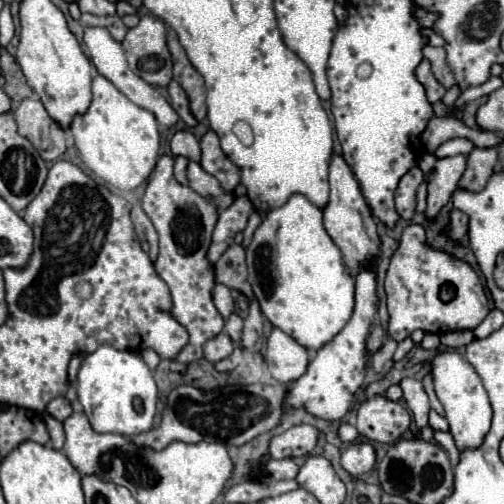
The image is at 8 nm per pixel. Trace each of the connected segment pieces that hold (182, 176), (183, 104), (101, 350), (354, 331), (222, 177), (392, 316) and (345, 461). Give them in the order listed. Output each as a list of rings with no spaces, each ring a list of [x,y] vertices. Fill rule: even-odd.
[[[175,156],[175,176],[181,184],[187,184],[187,164],[189,160],[185,156]]]
[[[171,80],[169,86],[167,86],[167,90],[169,90],[169,96],[171,96],[171,106],[173,106],[173,110],[179,114],[179,118],[181,118],[187,126],[195,126],[197,120],[195,120],[195,118],[191,116],[191,112],[189,112],[189,100],[187,100],[183,88],[181,88],[175,80]]]
[[[103,344],[93,354],[83,358],[77,384],[79,404],[83,406],[83,412],[95,432],[133,436],[153,428],[157,412],[157,386],[153,372],[139,354]]]
[[[371,270],[361,272],[355,278],[355,310],[351,320],[331,342],[327,342],[317,352],[317,356],[309,362],[305,376],[301,376],[301,380],[295,380],[291,384],[291,390],[287,392],[287,398],[285,398],[285,406],[307,408],[313,416],[323,420],[341,420],[345,416],[345,412],[353,402],[355,392],[361,388],[365,380],[365,362],[367,362],[365,340],[377,314],[375,286],[377,286],[375,272]]]
[[[209,130],[201,138],[201,152],[203,152],[201,168],[207,174],[215,176],[227,192],[233,192],[235,186],[239,184],[239,168],[223,154],[219,146],[219,136],[213,130]]]
[[[409,224],[403,230],[401,246],[393,254],[387,270],[385,292],[389,308],[387,330],[391,338],[399,338],[397,342],[405,340],[419,328],[433,334],[445,334],[449,330],[475,330],[489,314],[489,300],[473,268],[447,252],[431,250],[425,244],[425,230],[419,224]],[[445,282],[451,282],[457,290],[455,298],[447,304],[439,300],[439,288]]]
[[[369,442],[349,444],[347,450],[341,452],[341,466],[351,476],[361,476],[375,466],[375,448]]]

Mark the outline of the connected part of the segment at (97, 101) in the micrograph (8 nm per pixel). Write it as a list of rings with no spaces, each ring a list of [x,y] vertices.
[[[105,76],[93,80],[93,102],[85,114],[75,116],[71,134],[87,170],[113,188],[135,190],[149,178],[157,164],[161,136],[155,116],[133,104]]]

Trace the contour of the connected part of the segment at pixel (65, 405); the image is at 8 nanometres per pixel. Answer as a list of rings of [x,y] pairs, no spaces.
[[[59,396],[59,398],[53,398],[53,400],[47,404],[45,412],[47,412],[49,416],[53,416],[53,418],[57,418],[57,420],[63,422],[63,420],[71,414],[71,404],[67,402],[67,398]]]

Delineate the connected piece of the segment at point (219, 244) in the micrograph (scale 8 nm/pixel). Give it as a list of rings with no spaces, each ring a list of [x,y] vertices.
[[[239,196],[239,198],[235,198],[235,202],[229,208],[219,210],[219,220],[217,220],[217,226],[213,232],[213,242],[209,248],[211,262],[217,262],[219,256],[229,248],[229,244],[233,244],[235,234],[245,228],[251,212],[253,212],[253,204],[249,202],[247,196]]]

